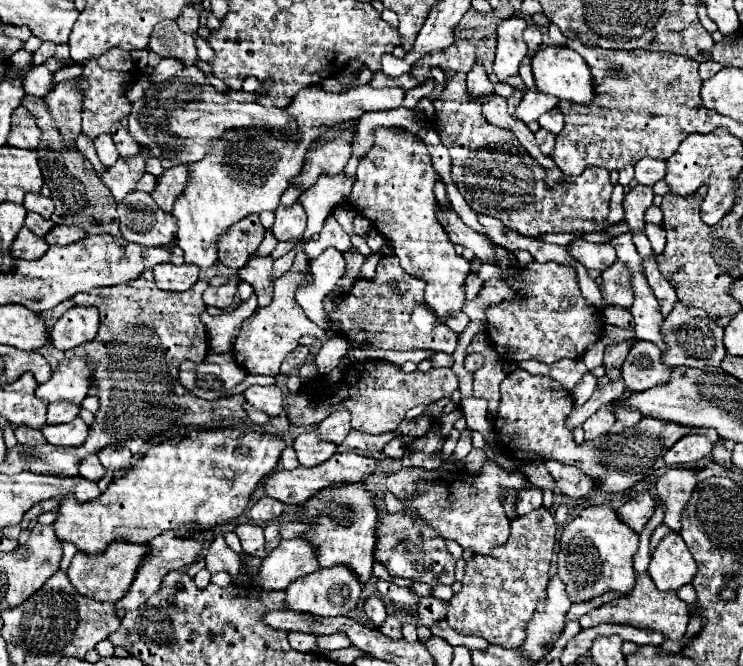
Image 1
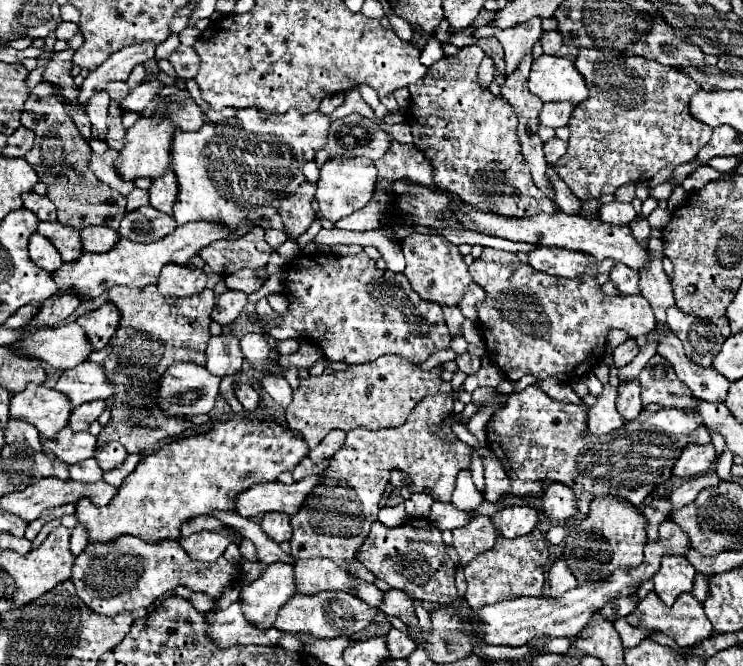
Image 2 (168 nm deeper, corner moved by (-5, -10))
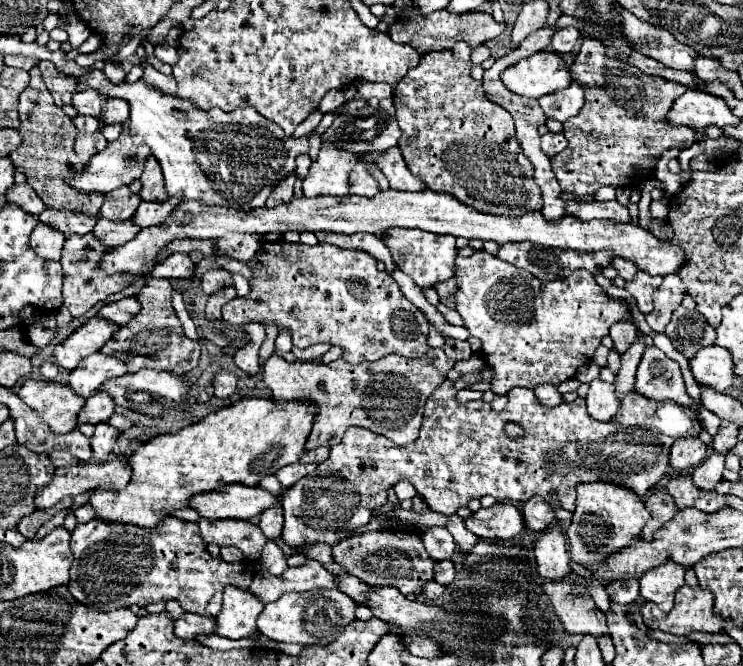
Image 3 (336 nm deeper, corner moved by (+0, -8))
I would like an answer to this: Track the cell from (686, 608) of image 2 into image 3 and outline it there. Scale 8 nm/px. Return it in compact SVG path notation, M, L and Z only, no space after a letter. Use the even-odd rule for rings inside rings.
M682 586L676 592L676 604L672 612L658 618L656 604L646 602L642 608L644 624L652 630L670 632L676 636L686 636L690 632L722 632L724 622L714 612L712 592L700 586Z

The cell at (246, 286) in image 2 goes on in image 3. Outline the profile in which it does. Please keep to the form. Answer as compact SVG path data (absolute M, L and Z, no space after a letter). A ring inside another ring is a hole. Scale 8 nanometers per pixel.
M222 268L208 270L208 272L204 272L202 278L200 278L200 288L202 288L206 294L216 292L222 284L224 284L224 286L226 286L226 284L232 284L230 272L228 272L228 270L222 270Z

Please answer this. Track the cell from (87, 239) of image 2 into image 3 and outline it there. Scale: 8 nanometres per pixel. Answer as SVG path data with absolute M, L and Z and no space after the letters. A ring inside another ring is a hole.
M100 218L92 232L96 234L96 238L98 238L102 244L108 244L108 246L122 246L122 244L126 244L128 240L132 240L132 238L140 232L140 228L138 228L132 220L112 222L112 220Z

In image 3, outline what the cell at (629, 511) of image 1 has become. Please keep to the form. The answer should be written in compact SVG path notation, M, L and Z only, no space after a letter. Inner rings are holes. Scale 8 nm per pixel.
M656 492L656 494L648 496L646 508L652 512L652 518L642 528L642 540L652 540L652 534L658 528L662 528L678 512L678 508L674 508L674 506L676 504L672 504L672 496L668 496L668 492Z

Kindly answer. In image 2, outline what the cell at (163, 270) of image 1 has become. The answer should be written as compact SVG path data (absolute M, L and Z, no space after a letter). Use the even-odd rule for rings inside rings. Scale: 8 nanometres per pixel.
M167 264L161 270L157 288L159 294L165 298L187 298L193 294L199 294L205 288L207 274L203 270L191 270L187 266Z

